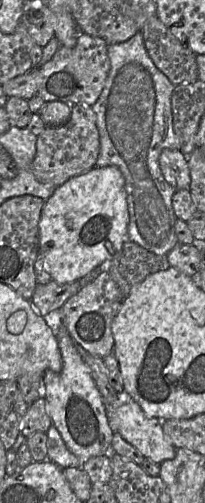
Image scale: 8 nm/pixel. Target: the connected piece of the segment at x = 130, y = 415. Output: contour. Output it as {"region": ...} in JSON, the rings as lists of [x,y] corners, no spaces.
{"region":[[[127,394],[123,396],[121,405],[107,405],[107,419],[116,423],[121,437],[138,449],[145,458],[162,463],[175,457],[177,448],[166,440],[162,420],[147,417]]]}

